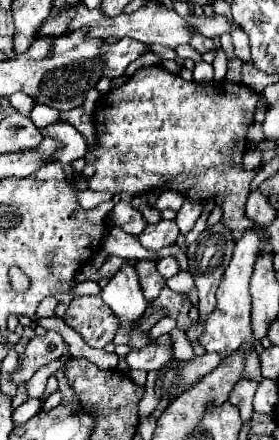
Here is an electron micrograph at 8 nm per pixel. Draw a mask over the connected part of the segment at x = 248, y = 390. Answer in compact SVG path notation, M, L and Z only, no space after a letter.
M241 379L231 395L229 395L229 403L235 403L241 411L241 419L243 421L249 421L251 419L251 411L253 411L253 395L255 395L255 389L259 387L257 381L247 381L247 379Z

